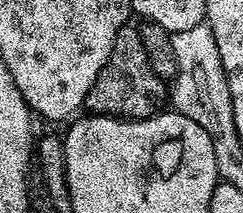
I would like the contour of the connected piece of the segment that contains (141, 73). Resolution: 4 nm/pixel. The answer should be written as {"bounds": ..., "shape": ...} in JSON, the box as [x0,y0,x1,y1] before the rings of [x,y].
{"bounds":[84,25,166,119],"shape":[[[125,25],[118,29],[108,64],[102,73],[98,73],[98,81],[90,85],[84,107],[93,115],[114,115],[117,119],[148,119],[152,115],[161,114],[165,110],[164,103],[166,107],[166,83],[158,77],[158,73],[154,73],[154,69],[150,69],[150,57],[146,57],[146,48],[142,46],[139,26]]]}

